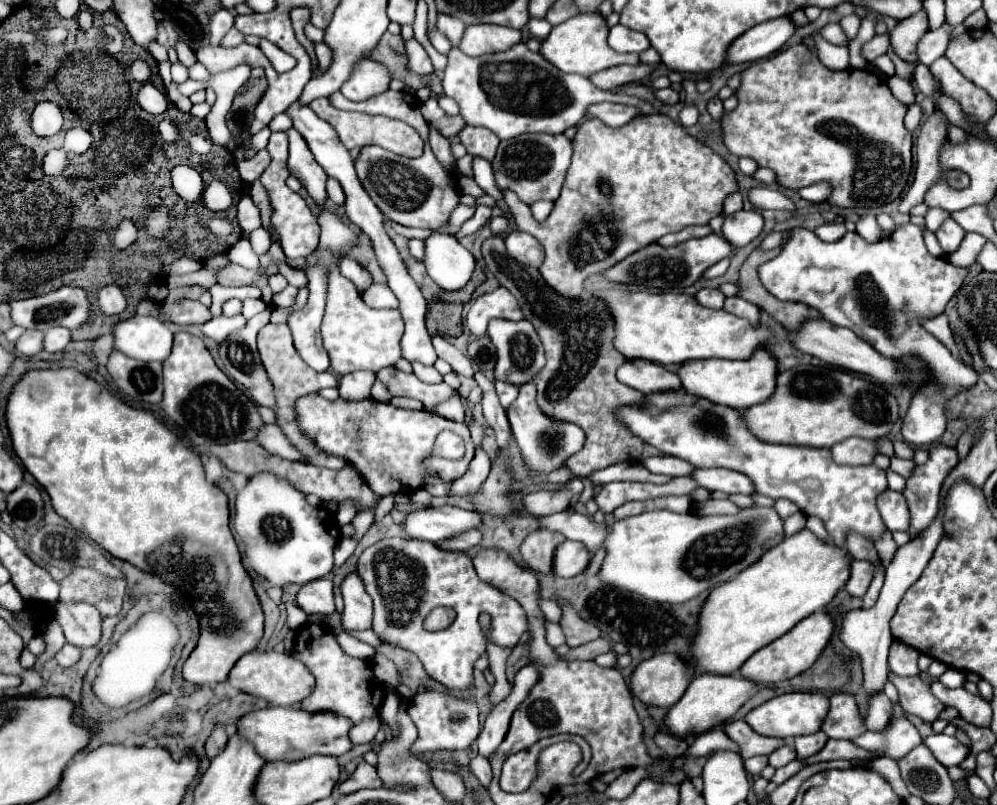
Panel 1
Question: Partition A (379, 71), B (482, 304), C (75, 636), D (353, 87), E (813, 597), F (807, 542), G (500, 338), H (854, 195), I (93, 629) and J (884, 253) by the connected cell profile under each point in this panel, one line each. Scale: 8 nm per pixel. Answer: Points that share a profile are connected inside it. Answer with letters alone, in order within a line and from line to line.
A D
B
C I
E F
G
H
J

